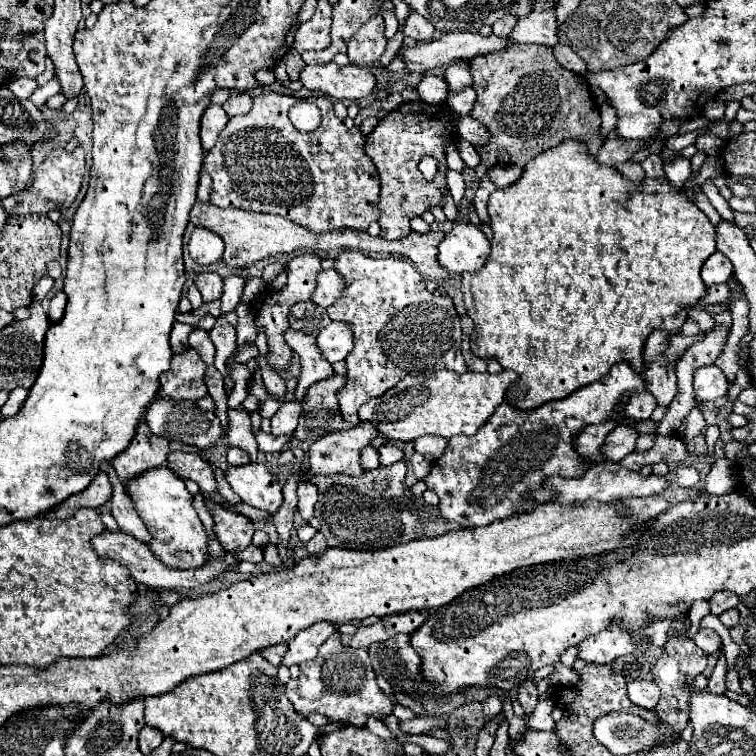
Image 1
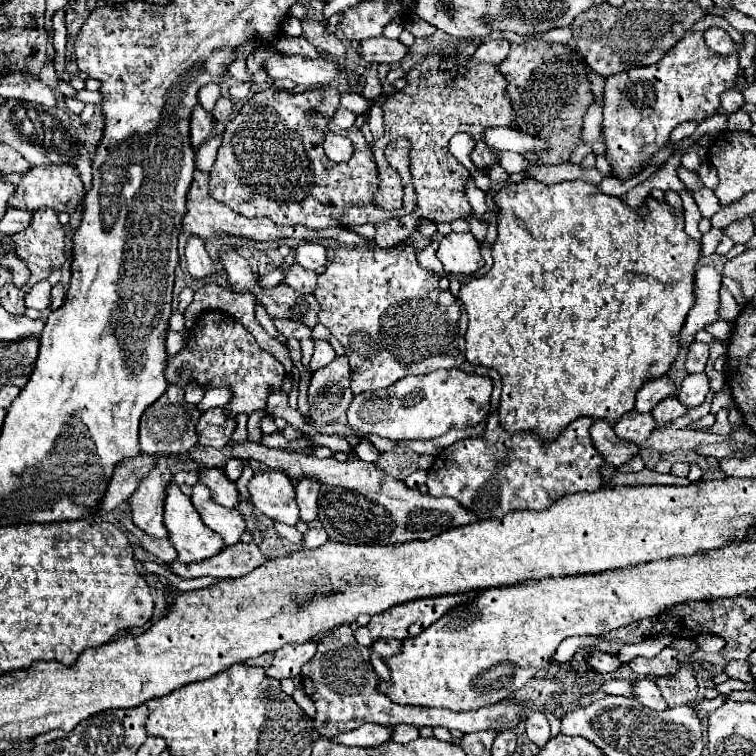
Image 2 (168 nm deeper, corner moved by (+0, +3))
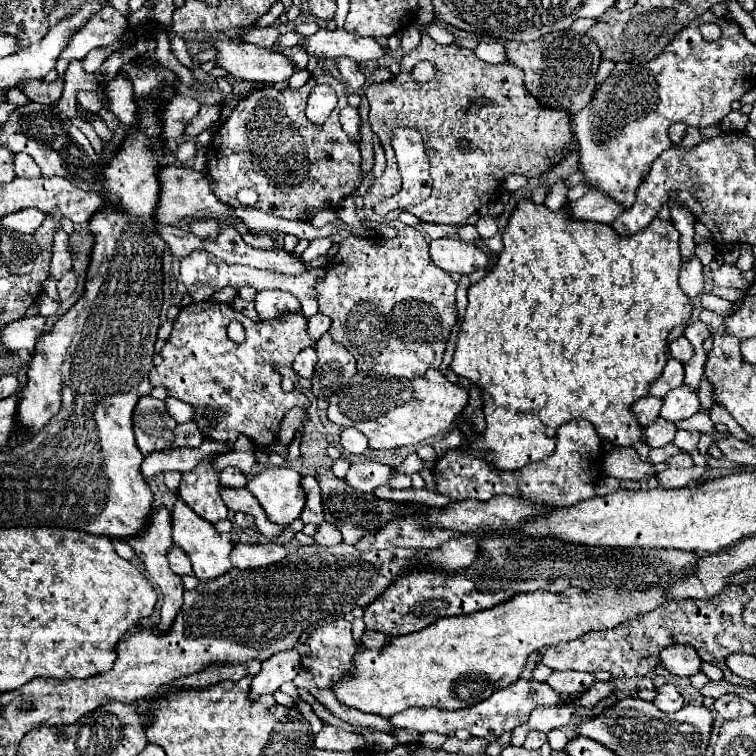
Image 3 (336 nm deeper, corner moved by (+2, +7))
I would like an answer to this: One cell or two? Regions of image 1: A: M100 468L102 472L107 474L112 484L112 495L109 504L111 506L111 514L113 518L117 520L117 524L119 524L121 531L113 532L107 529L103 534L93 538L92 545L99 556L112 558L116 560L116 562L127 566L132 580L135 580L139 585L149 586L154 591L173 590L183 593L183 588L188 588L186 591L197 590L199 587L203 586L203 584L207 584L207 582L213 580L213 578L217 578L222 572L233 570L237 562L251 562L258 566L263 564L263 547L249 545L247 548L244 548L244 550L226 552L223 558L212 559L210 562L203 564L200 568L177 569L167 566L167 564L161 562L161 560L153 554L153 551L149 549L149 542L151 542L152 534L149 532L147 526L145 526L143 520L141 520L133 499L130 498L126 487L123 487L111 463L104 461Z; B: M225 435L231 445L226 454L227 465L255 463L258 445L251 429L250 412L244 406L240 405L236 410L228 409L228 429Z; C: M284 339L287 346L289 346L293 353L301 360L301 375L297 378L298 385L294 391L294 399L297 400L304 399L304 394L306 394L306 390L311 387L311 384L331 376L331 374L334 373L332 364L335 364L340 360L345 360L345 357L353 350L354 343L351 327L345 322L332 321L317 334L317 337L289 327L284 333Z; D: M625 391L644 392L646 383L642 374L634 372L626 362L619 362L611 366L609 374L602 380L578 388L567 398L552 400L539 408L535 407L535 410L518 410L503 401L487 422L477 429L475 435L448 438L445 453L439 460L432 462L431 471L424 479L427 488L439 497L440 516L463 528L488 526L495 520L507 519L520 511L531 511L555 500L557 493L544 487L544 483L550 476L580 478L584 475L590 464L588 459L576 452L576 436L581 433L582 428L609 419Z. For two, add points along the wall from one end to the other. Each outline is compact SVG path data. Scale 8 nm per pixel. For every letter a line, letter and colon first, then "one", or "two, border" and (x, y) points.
A: two, border (121, 531), (132, 535), (148, 545)
B: two, border (231, 446), (240, 447), (249, 456), (250, 462)
C: two, border (316, 337), (315, 342), (318, 351), (331, 365)
D: one

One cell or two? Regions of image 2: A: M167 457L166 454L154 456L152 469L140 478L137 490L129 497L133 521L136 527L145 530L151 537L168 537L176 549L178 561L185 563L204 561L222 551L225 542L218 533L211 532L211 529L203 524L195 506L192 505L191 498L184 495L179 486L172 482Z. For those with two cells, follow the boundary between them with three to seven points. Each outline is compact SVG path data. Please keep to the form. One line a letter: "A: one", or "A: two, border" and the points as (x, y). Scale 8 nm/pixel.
A: two, border (171, 482), (164, 488), (165, 495), (163, 500), (163, 524), (168, 536)

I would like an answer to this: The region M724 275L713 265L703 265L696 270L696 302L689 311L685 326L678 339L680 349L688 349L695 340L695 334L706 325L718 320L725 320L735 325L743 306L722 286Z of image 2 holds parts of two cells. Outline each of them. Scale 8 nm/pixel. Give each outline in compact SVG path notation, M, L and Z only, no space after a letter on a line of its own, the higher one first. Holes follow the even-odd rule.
M703 265L696 270L696 302L689 311L685 326L682 327L678 339L680 349L688 349L695 340L695 334L706 325L719 320L720 290L724 275L713 265Z
M726 288L720 290L720 306L718 309L719 320L725 320L732 326L735 325L743 306L739 305L738 299L733 297Z

